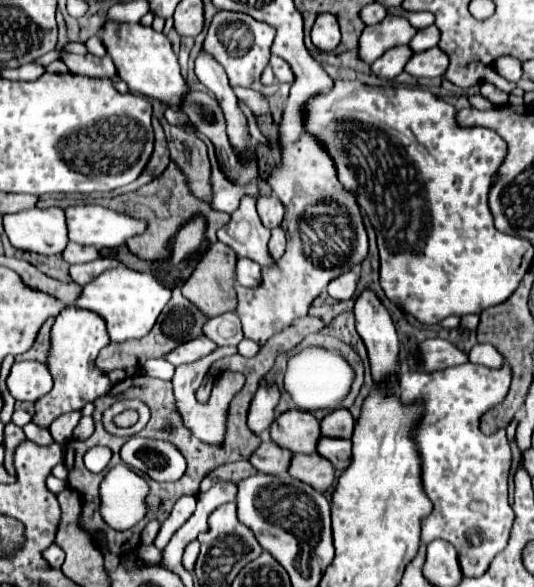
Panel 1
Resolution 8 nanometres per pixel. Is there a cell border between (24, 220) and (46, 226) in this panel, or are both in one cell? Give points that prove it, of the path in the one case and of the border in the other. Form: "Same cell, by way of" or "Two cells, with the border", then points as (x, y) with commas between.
Same cell, by way of (36, 218)

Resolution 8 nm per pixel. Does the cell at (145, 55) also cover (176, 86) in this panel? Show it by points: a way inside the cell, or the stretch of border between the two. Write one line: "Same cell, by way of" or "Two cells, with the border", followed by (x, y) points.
Same cell, by way of (164, 70)

